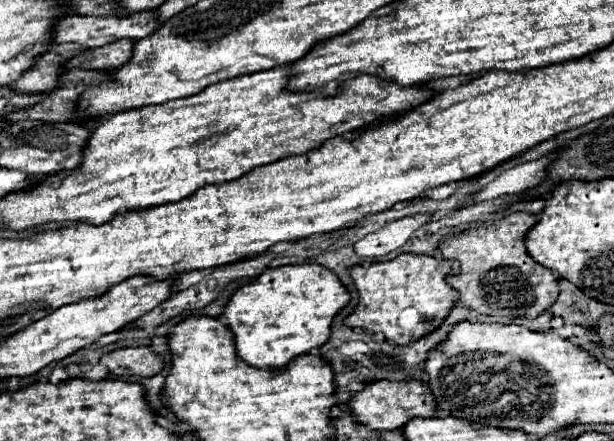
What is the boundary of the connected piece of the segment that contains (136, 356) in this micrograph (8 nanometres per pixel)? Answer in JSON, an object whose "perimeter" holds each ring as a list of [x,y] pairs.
{"perimeter":[[[128,347],[128,349],[116,349],[110,353],[104,353],[100,357],[100,363],[110,369],[114,375],[138,375],[138,377],[150,377],[156,375],[162,369],[162,359],[152,353],[150,347]]]}

